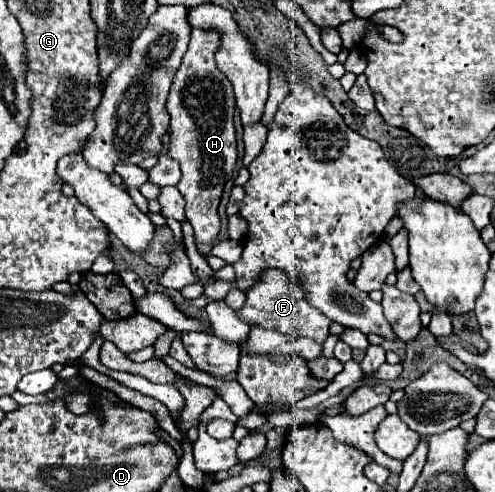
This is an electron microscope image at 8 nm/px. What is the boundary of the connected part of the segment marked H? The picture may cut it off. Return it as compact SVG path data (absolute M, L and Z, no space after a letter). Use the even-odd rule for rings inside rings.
M192 28L192 40L182 64L174 76L168 94L170 114L170 156L180 162L182 180L178 190L186 200L186 214L194 228L196 242L212 244L220 232L218 204L226 180L232 178L236 164L236 134L234 134L234 90L230 80L216 68L214 54L220 48L220 36L216 30Z

